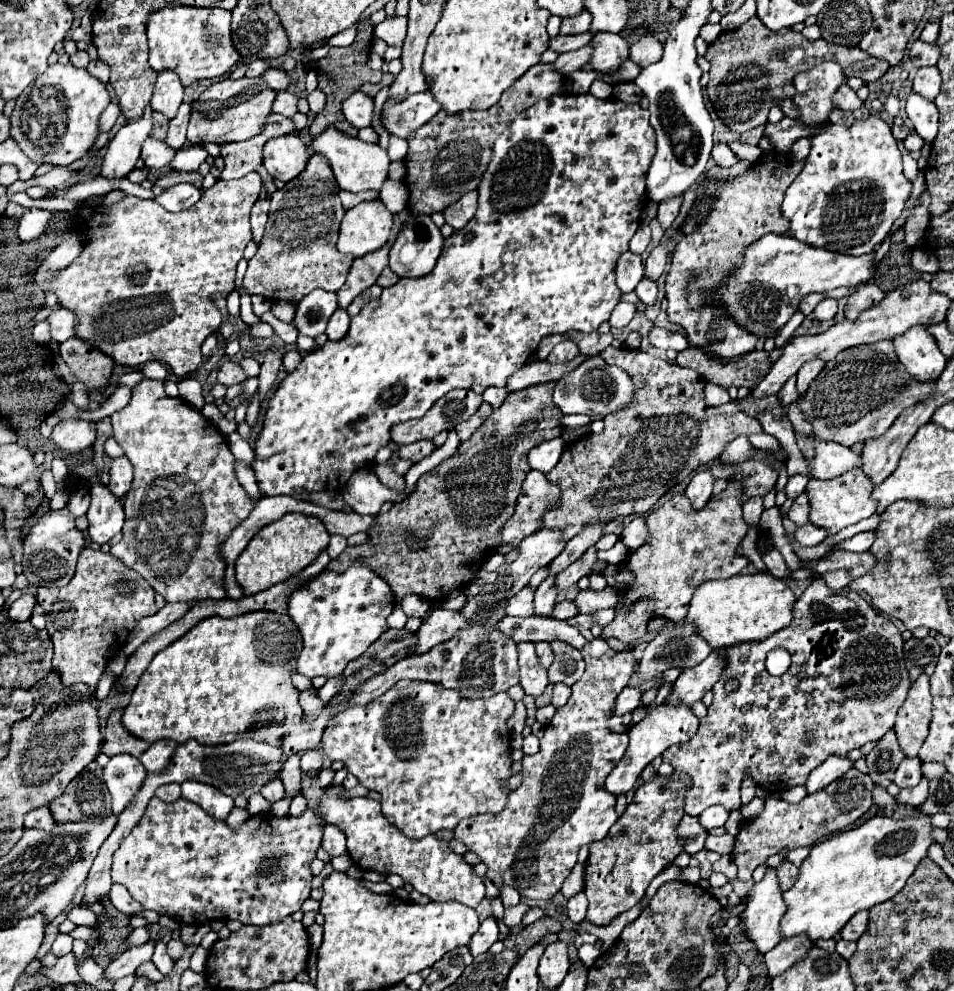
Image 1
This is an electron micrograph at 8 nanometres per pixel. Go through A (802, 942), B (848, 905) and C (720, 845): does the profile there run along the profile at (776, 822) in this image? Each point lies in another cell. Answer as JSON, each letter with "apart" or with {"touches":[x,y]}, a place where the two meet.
{"A":"apart","B":{"touches":[835,833]},"C":{"touches":[733,845]}}

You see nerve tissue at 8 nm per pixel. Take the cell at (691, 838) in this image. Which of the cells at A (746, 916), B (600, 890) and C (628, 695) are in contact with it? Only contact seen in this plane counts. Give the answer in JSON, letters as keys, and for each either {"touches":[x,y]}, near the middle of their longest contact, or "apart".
{"A":"apart","B":{"touches":[676,832]},"C":"apart"}

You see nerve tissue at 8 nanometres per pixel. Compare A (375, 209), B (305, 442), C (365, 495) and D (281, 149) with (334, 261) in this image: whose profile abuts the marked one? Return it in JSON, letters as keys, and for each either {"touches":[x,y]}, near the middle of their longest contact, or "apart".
{"A":{"touches":[338,236]},"B":"apart","C":"apart","D":{"touches":[301,171]}}

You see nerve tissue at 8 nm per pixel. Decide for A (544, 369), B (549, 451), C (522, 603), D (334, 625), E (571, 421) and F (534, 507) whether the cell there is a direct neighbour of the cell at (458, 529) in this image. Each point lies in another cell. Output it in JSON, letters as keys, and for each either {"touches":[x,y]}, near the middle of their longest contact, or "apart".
{"A":{"touches":[531,385]},"B":{"touches":[535,446]},"C":"apart","D":{"touches":[372,571]},"E":{"touches":[561,423]},"F":{"touches":[513,509]}}

